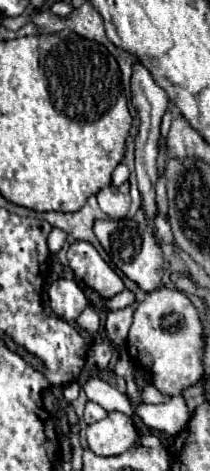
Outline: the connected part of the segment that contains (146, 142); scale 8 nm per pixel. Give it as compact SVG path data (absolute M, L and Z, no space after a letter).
M136 63L134 65L134 75L132 75L132 105L138 109L138 115L140 115L140 131L136 135L136 149L134 149L134 155L136 155L136 179L138 179L138 191L142 195L142 209L144 209L144 215L148 219L156 219L156 213L158 213L158 207L156 207L156 179L158 179L158 173L156 173L156 157L158 157L158 139L160 139L160 123L162 123L162 117L168 109L168 97L164 93L164 89L160 89L150 71Z

